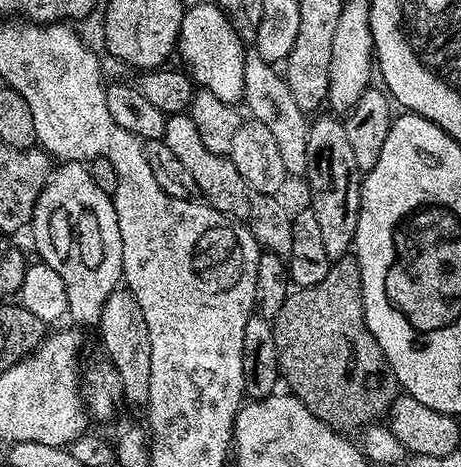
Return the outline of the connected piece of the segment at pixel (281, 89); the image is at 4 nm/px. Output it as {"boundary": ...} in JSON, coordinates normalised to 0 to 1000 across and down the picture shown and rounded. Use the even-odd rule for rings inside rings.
{"boundary":[[[570,131],[570,148],[527,148],[531,152],[531,184],[527,225],[540,233],[547,257],[566,261],[586,287],[607,325],[614,353],[625,373],[640,377],[659,373],[668,345],[668,253],[653,240],[627,197],[620,167],[594,143]],[[605,154],[605,158],[601,156]]]}

